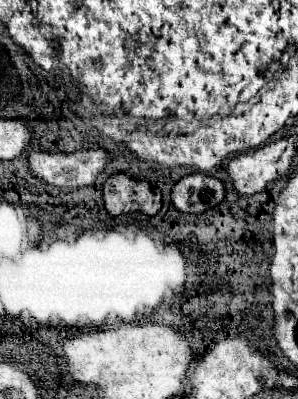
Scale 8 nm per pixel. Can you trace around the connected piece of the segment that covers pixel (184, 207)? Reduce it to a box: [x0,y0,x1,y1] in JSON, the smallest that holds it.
[171,174,223,214]

